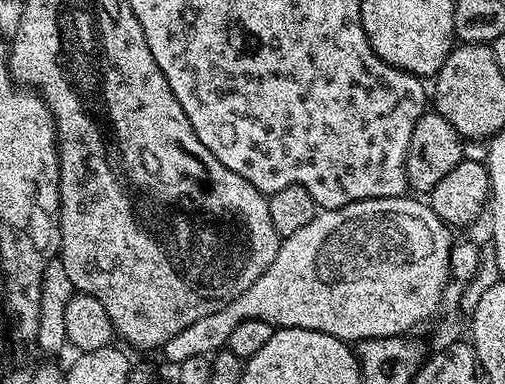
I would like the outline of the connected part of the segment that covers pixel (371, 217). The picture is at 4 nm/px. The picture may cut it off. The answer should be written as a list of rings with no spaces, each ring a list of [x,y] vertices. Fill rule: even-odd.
[[[409,197],[362,199],[361,202],[350,203],[349,206],[318,211],[313,221],[297,230],[297,234],[289,234],[285,237],[277,250],[277,258],[273,258],[273,262],[269,262],[269,270],[265,270],[265,274],[261,274],[261,278],[257,278],[257,282],[253,282],[253,286],[249,286],[249,290],[245,290],[245,294],[233,298],[233,302],[226,304],[219,312],[205,314],[205,318],[197,318],[197,322],[193,322],[193,326],[185,326],[185,330],[181,330],[181,334],[173,334],[173,338],[169,338],[169,342],[163,344],[161,355],[171,363],[171,366],[178,366],[181,362],[185,362],[185,358],[211,356],[226,345],[229,334],[233,334],[233,326],[237,326],[242,320],[264,320],[276,329],[317,330],[338,340],[348,342],[358,342],[369,338],[389,338],[390,336],[402,336],[410,333],[412,331],[410,328],[415,328],[422,320],[429,319],[438,310],[439,303],[442,302],[443,298],[445,299],[449,281],[452,279],[450,254],[453,245],[453,237],[451,238],[453,232],[450,225],[447,225],[443,219],[439,219],[437,214],[433,213],[431,206],[426,201],[421,202]]]

